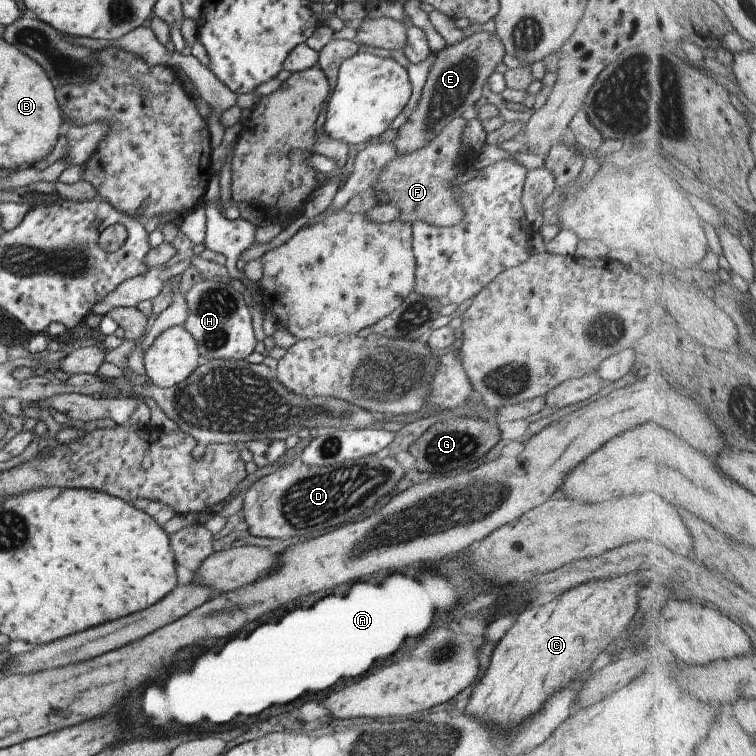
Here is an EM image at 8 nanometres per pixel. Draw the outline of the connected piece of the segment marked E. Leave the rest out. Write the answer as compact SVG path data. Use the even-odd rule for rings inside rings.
M482 31L463 37L435 54L416 106L406 123L397 129L395 138L390 140L395 146L396 156L425 147L448 122L459 118L469 106L473 106L481 96L481 86L504 54L501 41L495 35Z

